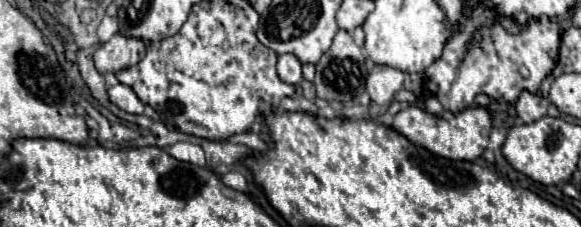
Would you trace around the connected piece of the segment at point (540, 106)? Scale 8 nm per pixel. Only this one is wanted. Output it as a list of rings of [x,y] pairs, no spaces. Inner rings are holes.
[[[522,93],[516,101],[516,113],[524,123],[534,123],[546,115],[548,99],[532,93]]]

